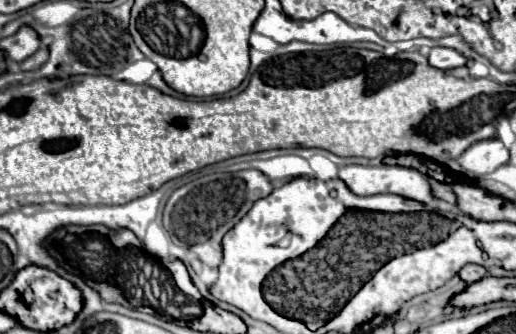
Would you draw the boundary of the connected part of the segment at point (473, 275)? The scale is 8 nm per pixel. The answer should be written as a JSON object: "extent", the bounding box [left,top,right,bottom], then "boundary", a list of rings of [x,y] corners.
{"extent":[459,265,487,283],"boundary":[[[465,265],[461,271],[459,271],[459,277],[465,281],[465,283],[475,283],[479,279],[483,279],[487,275],[485,267],[481,265]]]}

